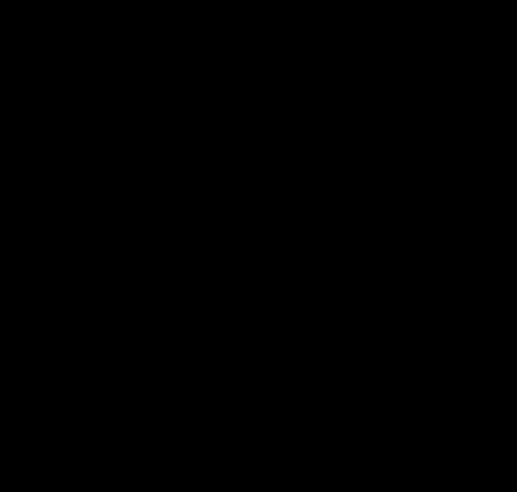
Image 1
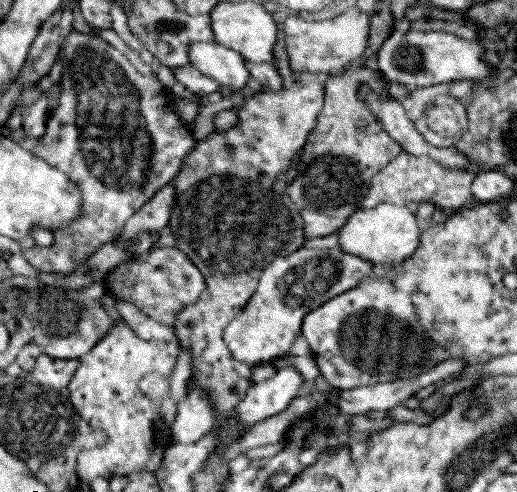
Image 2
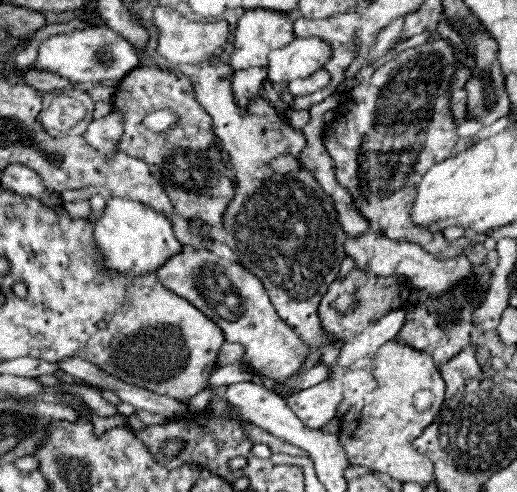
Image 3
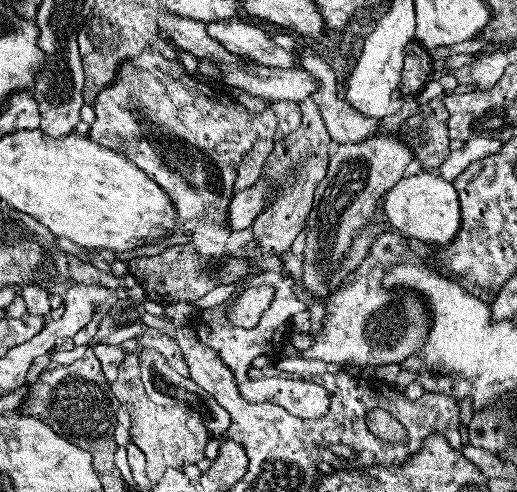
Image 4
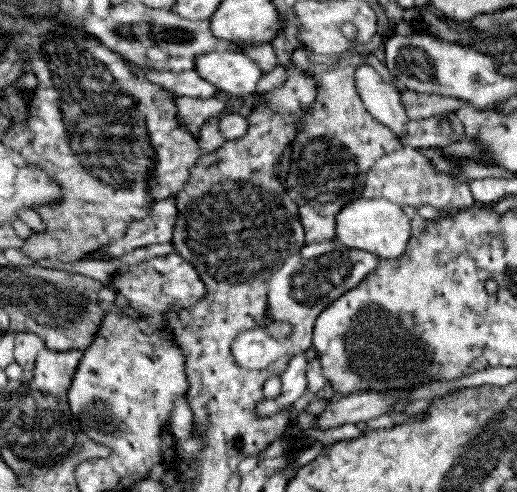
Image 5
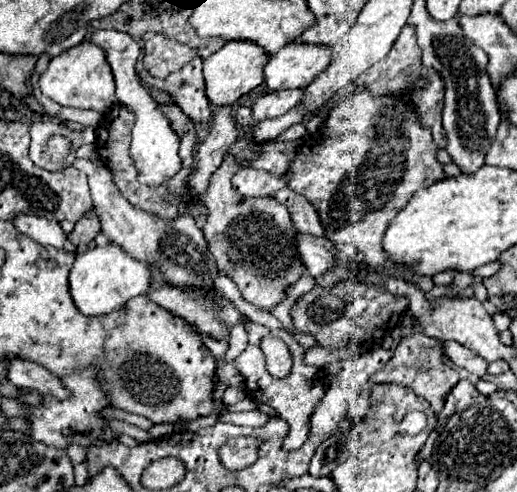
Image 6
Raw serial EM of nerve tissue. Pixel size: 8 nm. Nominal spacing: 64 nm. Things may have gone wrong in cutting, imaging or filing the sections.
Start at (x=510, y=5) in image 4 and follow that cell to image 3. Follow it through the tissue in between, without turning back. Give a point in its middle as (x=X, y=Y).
(x=20, y=23)

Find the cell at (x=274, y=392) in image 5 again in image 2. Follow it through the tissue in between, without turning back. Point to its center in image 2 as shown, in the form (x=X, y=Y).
(x=265, y=371)

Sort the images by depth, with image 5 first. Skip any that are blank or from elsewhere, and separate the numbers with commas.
5, 2, 3, 6, 4

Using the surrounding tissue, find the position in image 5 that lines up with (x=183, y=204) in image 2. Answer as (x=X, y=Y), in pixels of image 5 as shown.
(x=193, y=215)

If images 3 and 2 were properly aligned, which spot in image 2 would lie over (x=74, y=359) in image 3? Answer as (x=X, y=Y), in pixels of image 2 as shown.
(x=464, y=355)

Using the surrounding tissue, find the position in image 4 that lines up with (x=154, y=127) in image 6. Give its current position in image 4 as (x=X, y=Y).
(x=380, y=54)

